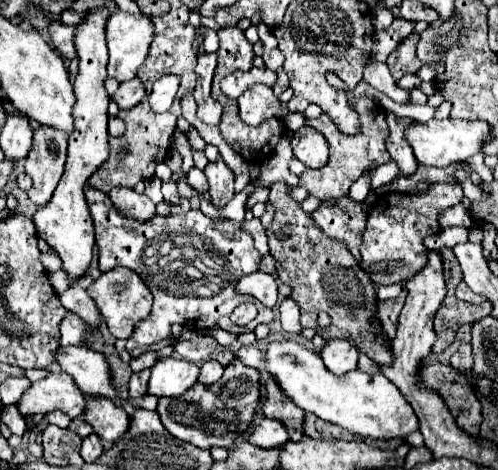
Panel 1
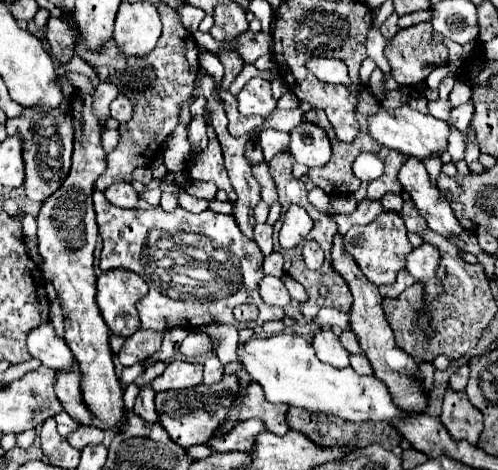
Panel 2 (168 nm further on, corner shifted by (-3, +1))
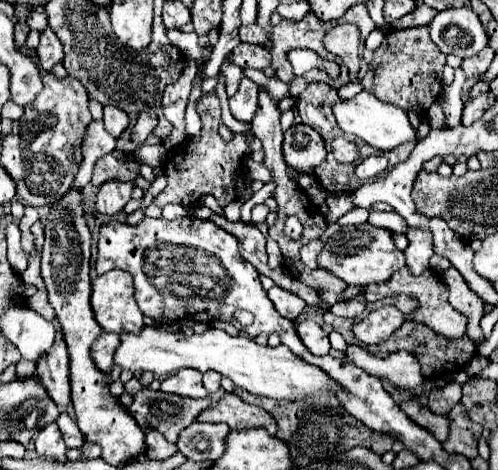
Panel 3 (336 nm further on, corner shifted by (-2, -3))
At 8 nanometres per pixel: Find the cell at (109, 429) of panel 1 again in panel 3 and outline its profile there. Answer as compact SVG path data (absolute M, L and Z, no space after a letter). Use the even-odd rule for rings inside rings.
M57 335L53 349L37 361L37 377L45 385L47 393L51 399L63 407L71 407L71 397L69 397L69 353L65 347L65 341L61 335Z

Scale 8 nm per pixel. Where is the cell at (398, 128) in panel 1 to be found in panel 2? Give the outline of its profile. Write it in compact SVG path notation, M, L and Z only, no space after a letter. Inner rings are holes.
M408 159L408 163L402 165L398 179L404 187L404 191L412 197L416 203L418 213L426 219L428 227L444 237L454 237L460 235L464 229L452 215L452 209L448 201L442 197L438 187L430 181L426 167L422 165L420 159Z

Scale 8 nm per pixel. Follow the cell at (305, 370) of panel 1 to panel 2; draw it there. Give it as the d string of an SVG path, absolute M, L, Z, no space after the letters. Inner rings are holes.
M280 333L274 337L254 337L238 349L238 361L250 377L264 389L270 403L286 403L312 413L336 415L348 421L390 421L404 417L392 403L388 389L374 375L358 375L352 367L336 369L316 359L314 347L298 335Z

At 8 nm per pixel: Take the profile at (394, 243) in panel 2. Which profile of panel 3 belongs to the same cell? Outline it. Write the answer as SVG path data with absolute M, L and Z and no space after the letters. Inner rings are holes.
M369 223L363 225L347 225L341 227L323 247L319 255L319 267L331 271L341 277L349 285L369 285L369 283L385 283L391 279L395 271L405 265L405 255L393 243L393 235L389 229L373 227Z

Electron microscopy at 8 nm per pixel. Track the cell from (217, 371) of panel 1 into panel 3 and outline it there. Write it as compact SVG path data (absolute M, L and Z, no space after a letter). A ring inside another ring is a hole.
M207 371L203 373L203 387L209 391L209 393L215 393L219 387L221 387L221 375L217 371Z

